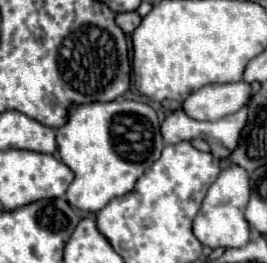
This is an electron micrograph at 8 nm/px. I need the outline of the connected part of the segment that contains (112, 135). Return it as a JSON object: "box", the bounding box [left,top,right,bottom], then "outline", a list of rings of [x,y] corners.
{"box":[56,98,164,212],"outline":[[[124,98],[112,102],[72,104],[68,108],[66,124],[56,128],[56,142],[62,162],[74,172],[66,198],[72,208],[84,212],[98,212],[112,198],[130,192],[164,148],[156,110],[144,102]]]}

